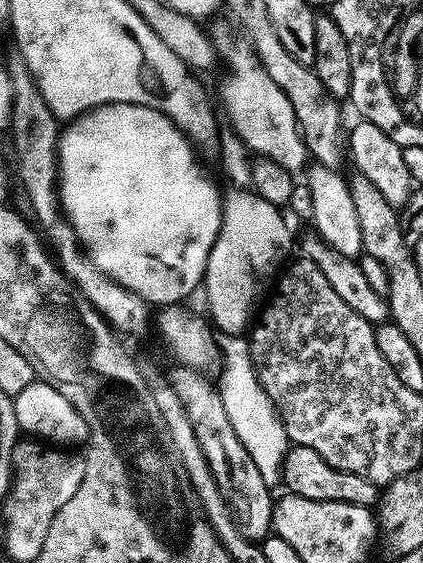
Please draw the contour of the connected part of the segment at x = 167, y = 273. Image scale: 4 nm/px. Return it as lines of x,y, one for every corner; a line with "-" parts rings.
104,103
101,106
91,107
84,114
77,116
68,124
69,127
59,135
59,207
64,218
73,227
77,240
89,256
91,262
97,266
103,274
113,279
120,286
125,287
131,293
145,299
150,305
177,305
202,286
205,278
205,266
209,260
211,249
215,245
215,237
219,233
221,224
222,196
205,180
201,167
197,164
194,148
188,139
181,134
171,120
165,116
164,110
156,107
145,107
141,103

